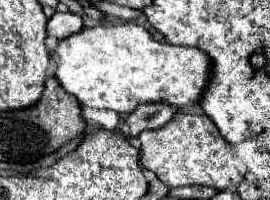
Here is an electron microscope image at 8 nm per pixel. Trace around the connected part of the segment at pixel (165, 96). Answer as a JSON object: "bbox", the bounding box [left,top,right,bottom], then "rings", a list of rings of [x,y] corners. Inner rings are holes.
{"bbox":[51,23,211,113],"rings":[[[135,23],[125,25],[97,25],[97,27],[83,27],[79,33],[73,33],[57,43],[51,51],[55,59],[55,77],[65,93],[71,93],[81,107],[91,109],[111,109],[117,113],[131,113],[143,101],[167,101],[177,109],[185,105],[193,105],[201,99],[205,89],[211,61],[199,49],[175,47],[169,43],[159,43],[151,37],[151,33]]]}

